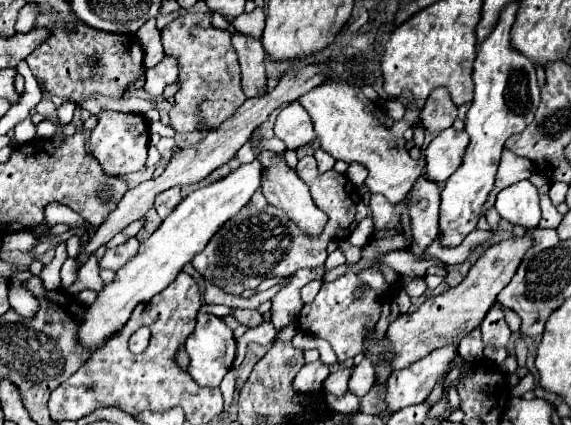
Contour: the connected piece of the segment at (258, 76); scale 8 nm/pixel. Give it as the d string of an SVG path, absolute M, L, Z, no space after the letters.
M234 32L232 46L240 58L240 66L244 74L244 90L248 90L248 98L258 96L266 88L264 48L260 46L260 40L242 32Z

